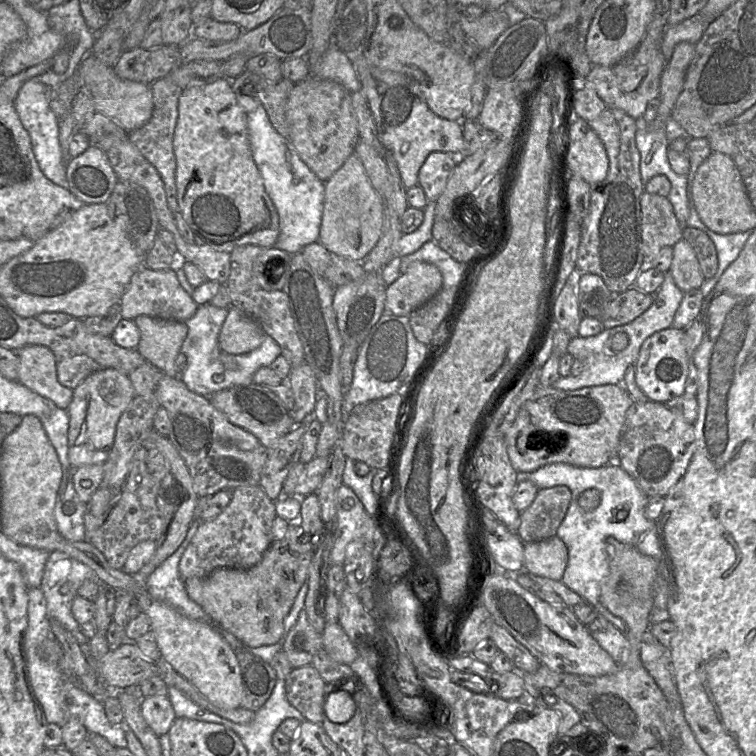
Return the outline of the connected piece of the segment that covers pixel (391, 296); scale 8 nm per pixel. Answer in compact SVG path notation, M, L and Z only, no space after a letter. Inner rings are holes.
M412 262L406 271L387 286L385 309L396 316L409 316L442 289L443 277L432 263Z

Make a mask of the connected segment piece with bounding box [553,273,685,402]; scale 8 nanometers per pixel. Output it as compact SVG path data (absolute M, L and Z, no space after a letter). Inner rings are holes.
M665 273L665 279L658 291L654 294L654 302L639 317L628 324L604 330L594 336L581 337L577 335L568 344L568 353L575 359L587 360L588 368L578 377L569 375L560 377L553 385L556 389L572 391L583 387L606 384L622 385L634 402L649 400L636 383L636 361L643 342L652 334L672 327L674 316L684 297L683 292L675 283L670 273Z

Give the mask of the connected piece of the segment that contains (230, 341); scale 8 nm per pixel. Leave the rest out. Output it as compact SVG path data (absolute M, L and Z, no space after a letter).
M231 306L221 327L218 343L227 354L242 355L257 349L267 336L258 322Z

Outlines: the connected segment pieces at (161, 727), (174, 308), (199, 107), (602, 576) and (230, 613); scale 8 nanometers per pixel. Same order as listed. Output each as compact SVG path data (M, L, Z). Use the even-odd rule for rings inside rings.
M167 695L144 698L141 703L141 713L158 737L165 735L176 719L173 706Z
M141 267L132 277L131 282L122 295L121 315L124 319L134 320L137 316L147 315L157 319L185 322L193 317L198 305L180 286L173 269L152 270Z
M220 77L182 90L173 151L178 211L191 230L207 240L206 247L227 253L246 245L275 247L278 213L253 160L247 113L236 101L231 80Z
M617 461L599 468L553 463L531 472L518 472L517 483L524 480L532 481L539 489L554 486L566 486L570 489L571 501L556 534L568 548L568 563L561 581L608 620L604 630L591 633L591 635L617 664L624 664L629 653L628 626L620 617L613 615L600 603L601 585L609 575L609 558L605 549L605 539L612 536L644 554L662 560L664 551L658 536L657 521L650 520L645 515L649 498ZM589 489L596 489L600 493L600 503L593 511L585 512L579 506L578 498Z
M289 525L285 536L281 540L272 542L272 544L265 551L261 561L257 563L255 566L249 569L224 567L224 568L216 569L206 577L190 577L186 579L185 589L189 598L193 600L195 603L197 603L204 610L204 612L208 614L214 621L216 621L224 630L231 633L238 640L243 642L245 645L249 647L260 647L260 646L266 646L266 645L273 645L277 643L283 634L284 621L289 611L291 610L295 597L299 589L301 588L301 586L305 582L307 582L309 566L315 553L315 548L310 542L305 542L305 543L300 542L299 538L304 534L305 533L300 525Z

